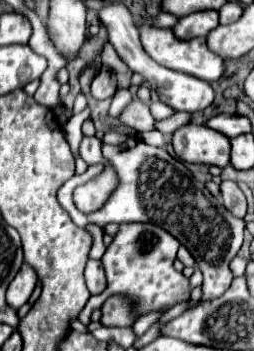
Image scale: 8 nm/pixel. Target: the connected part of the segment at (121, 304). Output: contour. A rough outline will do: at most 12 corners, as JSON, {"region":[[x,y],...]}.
{"region":[[121,297],[103,307],[103,325],[131,327],[129,303]]}

